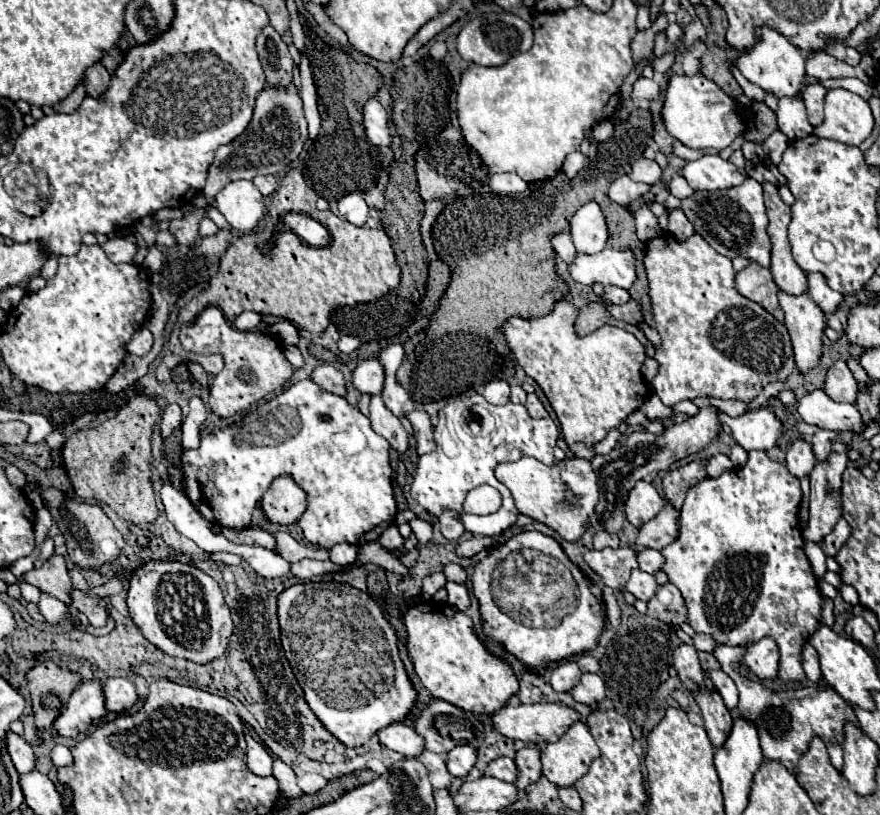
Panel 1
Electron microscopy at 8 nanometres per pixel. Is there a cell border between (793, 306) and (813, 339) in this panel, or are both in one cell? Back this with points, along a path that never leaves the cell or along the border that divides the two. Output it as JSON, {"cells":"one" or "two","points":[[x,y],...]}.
{"cells":"one","points":[[801,324]]}

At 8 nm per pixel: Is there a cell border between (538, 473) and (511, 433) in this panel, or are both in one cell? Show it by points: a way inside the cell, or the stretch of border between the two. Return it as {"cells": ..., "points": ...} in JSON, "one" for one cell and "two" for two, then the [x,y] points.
{"cells":"two","points":[[499,465],[518,461],[524,456],[534,457],[541,460],[545,465],[553,465],[556,460]]}

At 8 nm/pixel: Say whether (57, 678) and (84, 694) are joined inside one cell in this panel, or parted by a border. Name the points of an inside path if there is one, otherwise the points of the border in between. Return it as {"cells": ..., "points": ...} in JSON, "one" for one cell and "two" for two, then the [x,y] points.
{"cells":"two","points":[[52,730],[53,723],[61,716],[73,691],[82,680]]}

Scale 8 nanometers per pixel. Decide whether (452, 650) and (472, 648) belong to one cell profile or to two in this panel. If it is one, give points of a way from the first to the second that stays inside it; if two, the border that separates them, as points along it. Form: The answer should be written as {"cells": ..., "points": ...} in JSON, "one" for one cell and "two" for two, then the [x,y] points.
{"cells":"one","points":[[462,652]]}

